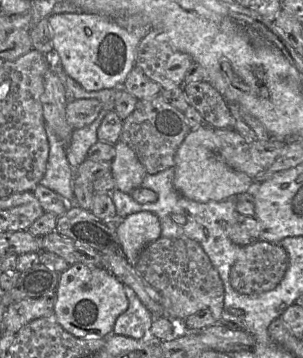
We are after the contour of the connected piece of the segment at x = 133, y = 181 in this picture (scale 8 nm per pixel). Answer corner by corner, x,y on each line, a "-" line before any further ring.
122,140
115,145
115,156
111,161
111,175
117,190
130,194
140,188
147,175
134,151

